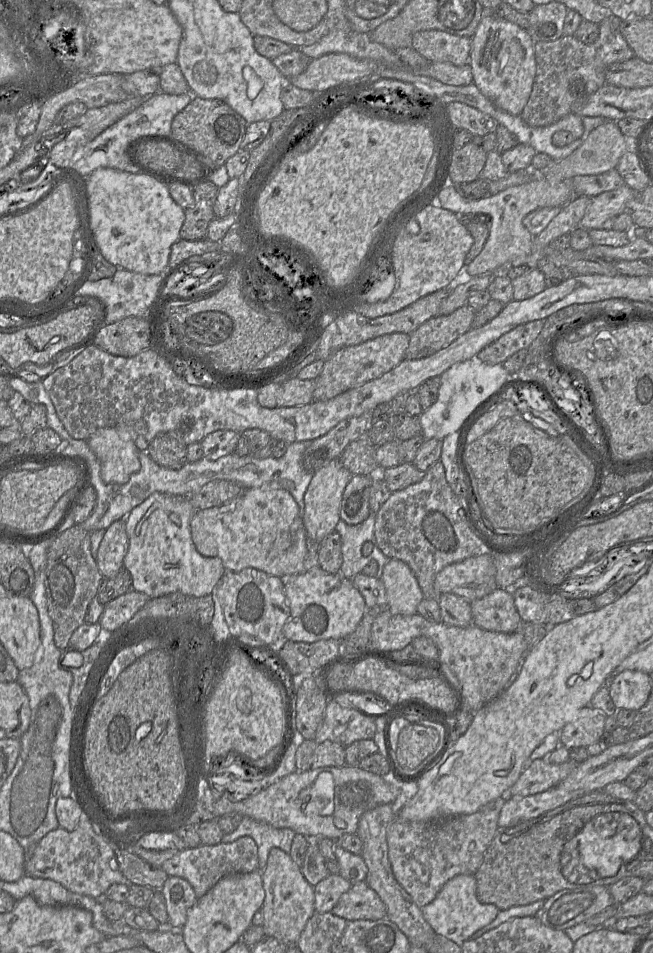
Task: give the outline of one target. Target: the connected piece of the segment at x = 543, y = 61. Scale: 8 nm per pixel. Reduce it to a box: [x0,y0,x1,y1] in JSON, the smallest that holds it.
[521,14,635,127]

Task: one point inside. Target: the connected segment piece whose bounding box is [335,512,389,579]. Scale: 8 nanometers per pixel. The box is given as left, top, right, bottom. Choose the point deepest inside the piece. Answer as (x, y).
(359, 547)

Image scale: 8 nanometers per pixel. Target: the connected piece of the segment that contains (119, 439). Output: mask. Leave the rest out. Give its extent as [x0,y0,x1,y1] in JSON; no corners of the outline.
[87,429,141,484]

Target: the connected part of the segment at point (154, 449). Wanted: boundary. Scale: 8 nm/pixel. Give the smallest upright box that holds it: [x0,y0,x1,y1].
[147,434,187,470]

